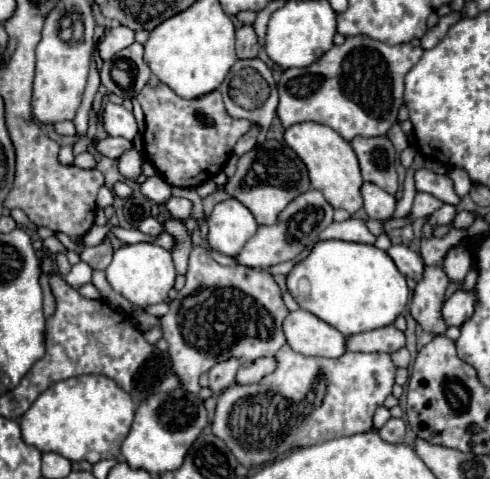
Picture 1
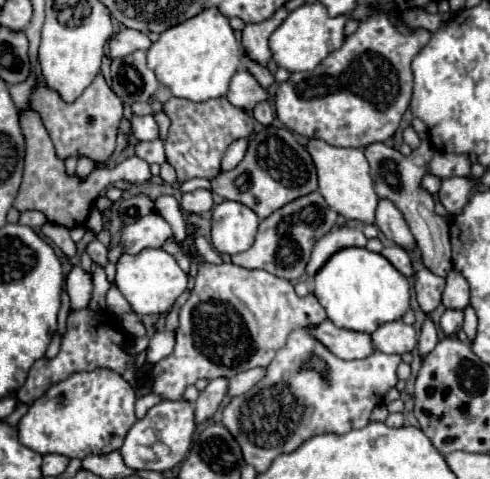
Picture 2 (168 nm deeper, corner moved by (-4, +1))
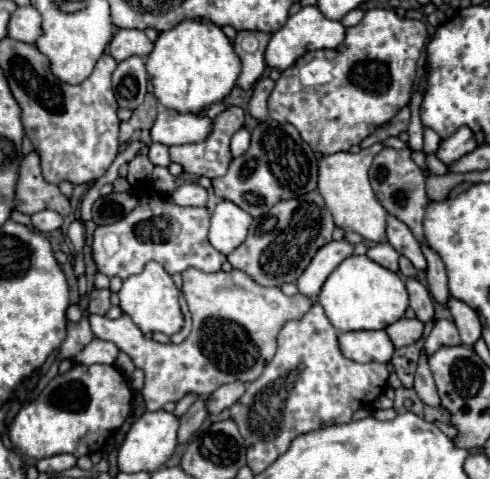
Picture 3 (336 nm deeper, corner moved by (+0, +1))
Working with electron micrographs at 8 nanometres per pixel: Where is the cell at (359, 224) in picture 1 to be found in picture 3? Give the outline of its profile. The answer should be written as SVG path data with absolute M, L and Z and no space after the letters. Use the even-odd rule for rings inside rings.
M346 239L330 241L324 247L320 247L316 251L316 255L312 257L310 265L306 267L306 271L298 279L300 293L316 299L318 293L320 293L322 283L326 281L326 277L352 253L354 253L354 245Z

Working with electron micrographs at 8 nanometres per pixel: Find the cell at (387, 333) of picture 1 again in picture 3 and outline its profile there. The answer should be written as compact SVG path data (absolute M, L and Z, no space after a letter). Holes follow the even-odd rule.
M402 317L396 323L388 325L384 331L388 333L388 337L394 343L394 347L400 349L400 347L406 347L406 345L414 345L422 337L424 325L418 319Z

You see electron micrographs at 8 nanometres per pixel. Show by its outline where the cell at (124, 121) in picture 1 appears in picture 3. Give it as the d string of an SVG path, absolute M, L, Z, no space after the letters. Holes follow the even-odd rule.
M160 109L152 129L150 137L156 143L162 145L184 145L184 143L196 143L206 139L210 133L212 119L198 117L194 113L178 113L174 109Z

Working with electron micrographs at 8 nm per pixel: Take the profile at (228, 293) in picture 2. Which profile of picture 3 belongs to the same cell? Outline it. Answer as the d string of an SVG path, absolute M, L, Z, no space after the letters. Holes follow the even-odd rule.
M188 269L182 273L184 279L184 295L188 309L192 313L192 333L178 345L162 345L152 338L146 338L141 330L133 323L125 313L118 319L108 319L100 315L90 315L90 325L94 336L104 341L112 341L118 345L120 351L130 355L134 365L140 367L146 375L142 397L146 401L148 411L162 409L168 401L180 401L188 391L194 391L198 395L210 395L210 383L230 383L230 381L252 381L258 379L266 367L266 361L270 361L276 353L276 337L286 321L290 319L302 319L308 309L316 303L312 297L306 297L302 293L298 295L284 295L278 287L262 287L258 285L250 275L242 271L216 271L216 273L204 273L198 269Z

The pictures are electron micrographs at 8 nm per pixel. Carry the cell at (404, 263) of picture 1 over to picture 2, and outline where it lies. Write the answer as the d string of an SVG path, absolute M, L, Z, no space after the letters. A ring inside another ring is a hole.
M390 245L390 247L384 247L380 251L382 257L386 257L402 275L410 277L414 275L414 269L412 269L412 259L410 259L410 253L398 245Z

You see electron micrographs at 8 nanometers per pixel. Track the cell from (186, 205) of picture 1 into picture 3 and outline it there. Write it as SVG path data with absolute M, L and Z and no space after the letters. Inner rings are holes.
M184 183L172 193L172 201L182 207L204 207L206 205L206 189L196 183Z

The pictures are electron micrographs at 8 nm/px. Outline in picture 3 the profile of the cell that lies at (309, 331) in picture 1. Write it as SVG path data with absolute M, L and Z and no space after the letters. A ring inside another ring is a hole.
M348 331L338 335L340 351L346 359L368 363L368 361L390 361L394 347L386 331Z

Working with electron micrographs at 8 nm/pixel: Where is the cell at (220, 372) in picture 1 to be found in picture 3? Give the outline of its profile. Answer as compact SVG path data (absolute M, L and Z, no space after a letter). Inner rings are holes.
M200 397L196 399L190 409L180 417L180 429L178 429L178 441L180 443L186 443L198 429L200 425L204 423L204 419L208 417L208 411L206 411L206 399Z

